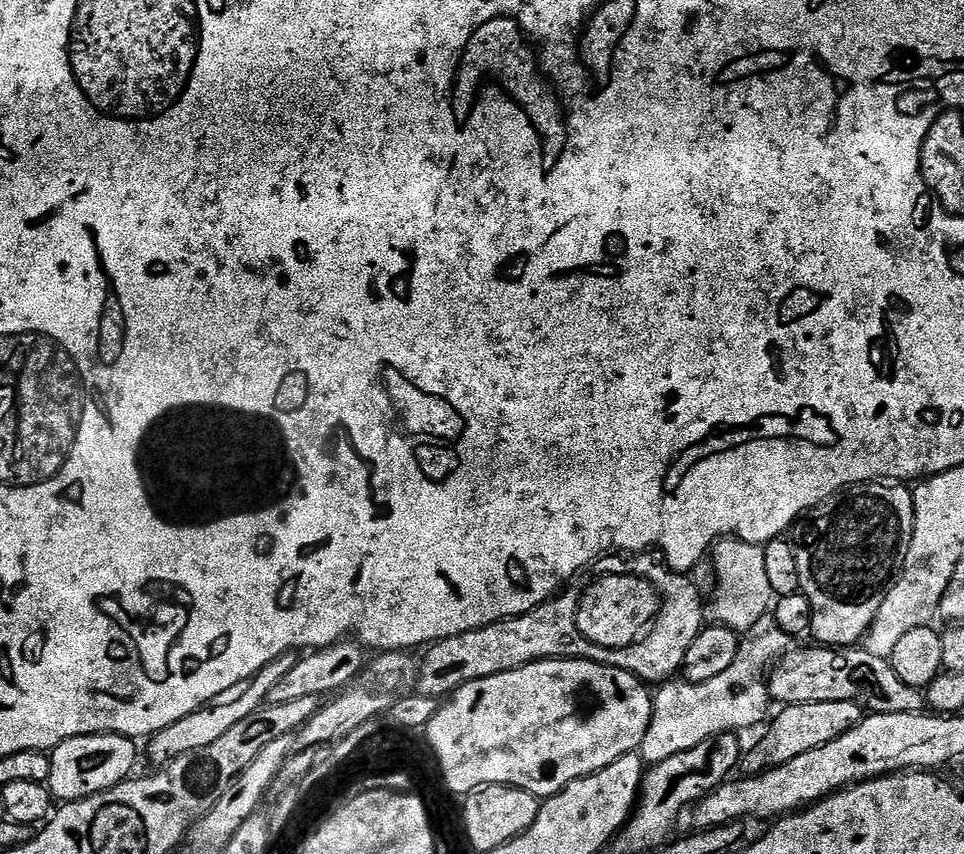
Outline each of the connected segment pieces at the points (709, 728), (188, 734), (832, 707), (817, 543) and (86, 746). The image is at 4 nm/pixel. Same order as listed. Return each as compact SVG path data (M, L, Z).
M769 614L758 618L750 630L740 636L740 649L738 658L734 658L734 663L725 672L710 678L710 682L698 682L691 684L683 678L673 678L657 687L652 697L652 717L650 726L646 730L646 738L642 738L638 755L645 765L651 766L658 762L666 762L666 758L674 758L674 754L682 754L686 750L694 750L707 740L715 740L717 736L734 732L743 733L743 728L752 728L755 724L763 725L769 715L768 704L768 674L773 664L786 655L790 650L790 637L782 626L778 626L775 615Z
M292 654L274 658L257 676L248 681L246 694L241 694L238 702L229 702L226 706L213 702L199 708L194 714L172 723L166 730L157 732L147 741L149 760L156 764L154 766L166 766L170 761L177 760L182 754L189 753L190 750L202 750L202 746L210 746L210 742L222 738L222 734L227 734L233 726L238 726L238 722L242 722L242 718L250 718L250 714L265 707L270 690L274 686L278 686L278 682L290 670L294 670L296 662L297 657Z
M855 700L846 702L810 702L809 704L790 704L779 709L776 717L763 729L764 737L745 751L742 756L743 771L748 774L759 774L776 768L780 764L790 762L790 758L798 758L798 754L806 754L806 750L818 750L818 746L826 746L826 742L834 742L834 738L842 738L846 730L854 730L858 722L864 719L866 712Z
M896 482L853 484L826 498L817 508L805 512L790 529L794 558L798 562L800 592L810 602L812 626L810 636L815 643L829 648L851 648L867 636L878 606L892 589L904 559L910 550L914 530L914 502L912 492Z
M75 736L51 749L49 792L57 801L67 802L102 794L133 775L136 748L126 736Z

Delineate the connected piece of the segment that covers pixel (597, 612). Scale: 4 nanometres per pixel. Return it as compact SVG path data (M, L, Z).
M604 574L580 593L576 625L584 637L603 648L631 649L636 639L643 637L655 625L662 603L651 579L640 576Z

